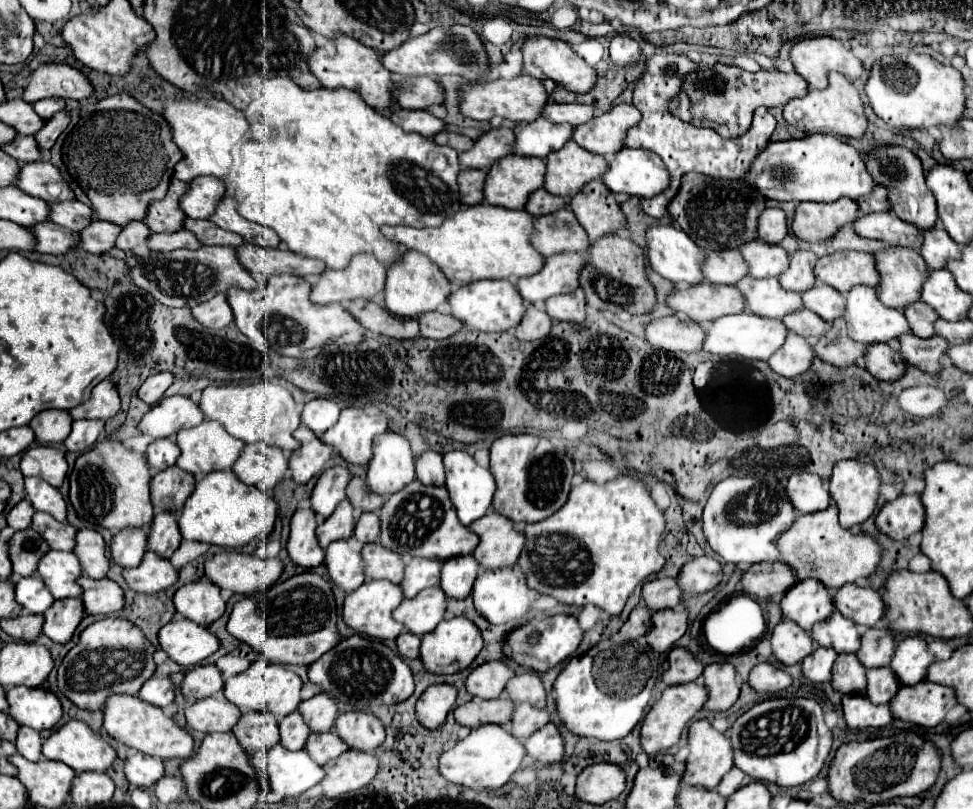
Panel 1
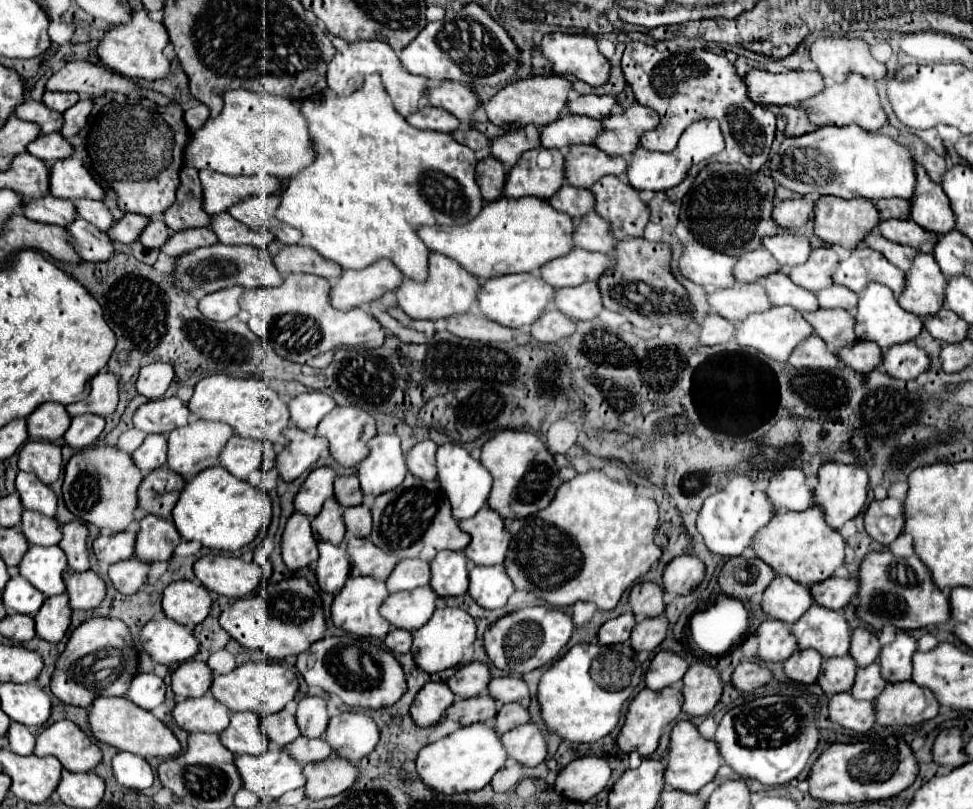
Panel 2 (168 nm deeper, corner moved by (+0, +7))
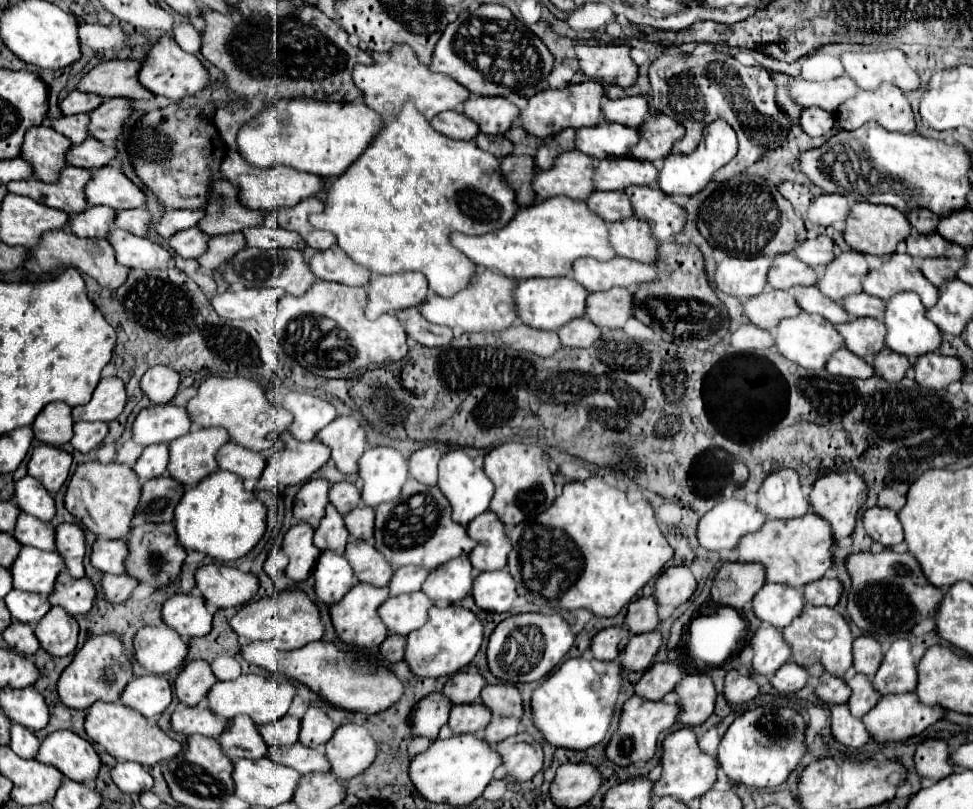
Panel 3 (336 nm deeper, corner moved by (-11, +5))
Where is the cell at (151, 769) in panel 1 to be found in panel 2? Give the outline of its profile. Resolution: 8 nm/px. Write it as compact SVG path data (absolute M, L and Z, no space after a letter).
M118 752L112 758L112 768L116 780L126 788L144 790L150 788L154 782L154 772L150 764L142 756L136 756L132 752Z

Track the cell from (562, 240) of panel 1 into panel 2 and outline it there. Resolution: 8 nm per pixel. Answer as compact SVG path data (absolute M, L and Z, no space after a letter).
M588 212L588 216L574 220L572 242L574 242L574 248L584 248L584 250L602 252L602 254L612 252L614 248L610 226L606 220L596 216L596 212Z

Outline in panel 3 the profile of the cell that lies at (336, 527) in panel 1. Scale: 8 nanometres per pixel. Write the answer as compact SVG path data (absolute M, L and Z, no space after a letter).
M327 504L325 516L321 518L321 524L315 530L315 546L319 550L335 550L337 554L345 552L345 544L347 544L347 528L343 522L343 516L331 506Z

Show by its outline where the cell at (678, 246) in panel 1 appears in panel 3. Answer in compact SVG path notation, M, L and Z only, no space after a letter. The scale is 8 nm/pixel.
M725 258L719 262L715 272L715 282L721 292L737 298L753 298L761 294L767 286L767 270L771 260L759 258Z

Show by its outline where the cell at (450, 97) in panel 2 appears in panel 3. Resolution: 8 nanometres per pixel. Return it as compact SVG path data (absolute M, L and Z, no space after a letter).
M471 96L463 112L481 128L483 134L505 134L521 114L521 110L503 96Z

